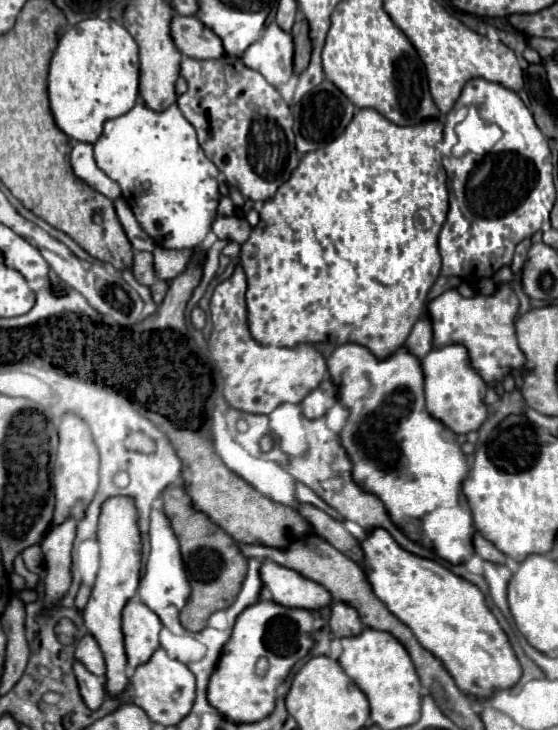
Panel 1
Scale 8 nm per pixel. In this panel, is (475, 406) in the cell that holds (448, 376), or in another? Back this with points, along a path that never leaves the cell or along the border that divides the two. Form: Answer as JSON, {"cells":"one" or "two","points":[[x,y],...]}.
{"cells":"one","points":[[475,400]]}

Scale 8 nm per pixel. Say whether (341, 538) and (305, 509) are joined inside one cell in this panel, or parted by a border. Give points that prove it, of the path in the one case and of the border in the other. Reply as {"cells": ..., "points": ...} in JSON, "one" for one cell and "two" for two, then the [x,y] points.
{"cells":"one","points":[[320,527]]}

